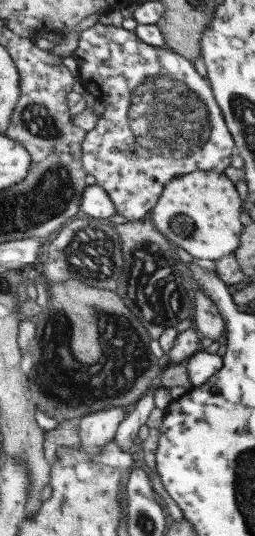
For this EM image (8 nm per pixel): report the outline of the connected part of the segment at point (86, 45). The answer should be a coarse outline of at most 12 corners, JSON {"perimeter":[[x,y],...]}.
{"perimeter":[[99,22],[84,170],[136,222],[238,152],[189,58]]}

